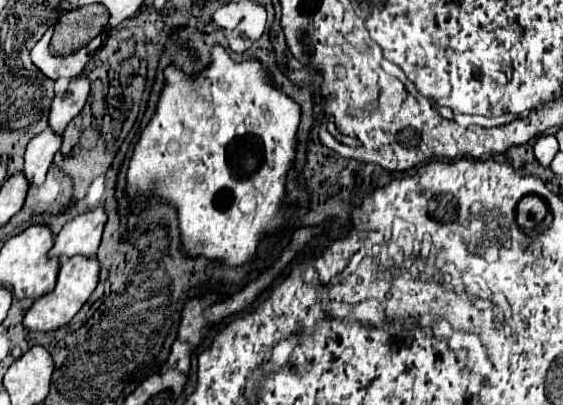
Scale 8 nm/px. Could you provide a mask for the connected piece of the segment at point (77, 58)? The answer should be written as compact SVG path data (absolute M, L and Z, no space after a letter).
M45 34L31 50L31 62L37 66L37 70L49 78L49 80L59 80L59 78L77 78L85 64L93 58L93 54L103 46L105 38L95 38L91 40L85 48L71 56L53 56L49 52L49 34Z

